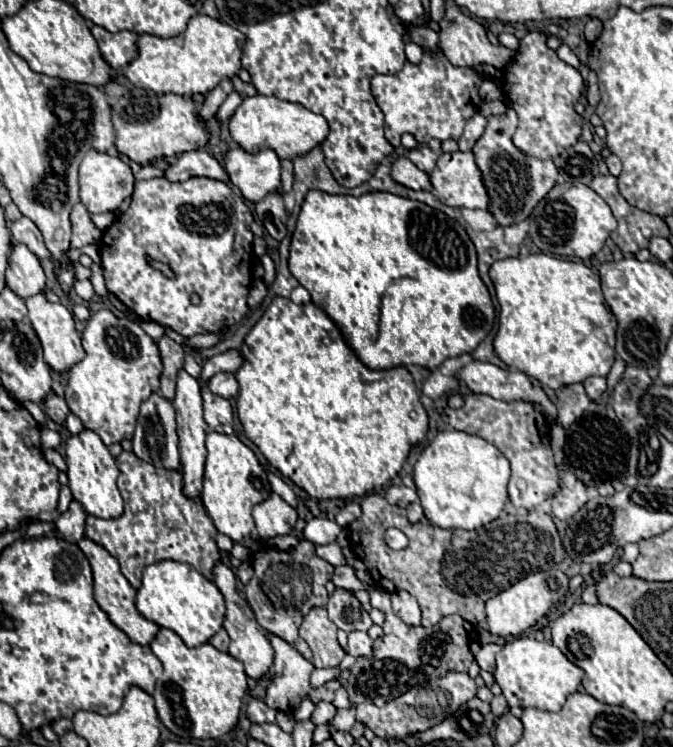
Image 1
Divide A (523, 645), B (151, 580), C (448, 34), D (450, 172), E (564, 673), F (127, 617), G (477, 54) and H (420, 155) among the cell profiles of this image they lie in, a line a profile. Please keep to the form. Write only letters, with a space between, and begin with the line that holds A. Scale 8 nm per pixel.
A E
B
C G
D
F
H

